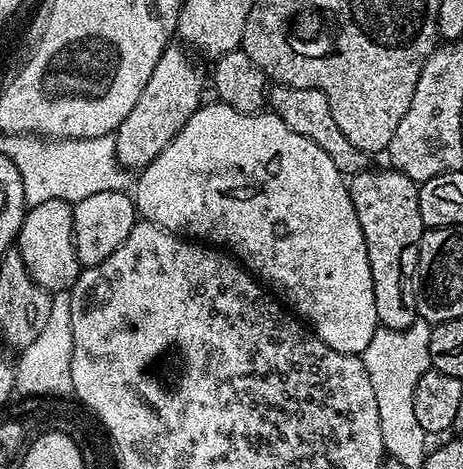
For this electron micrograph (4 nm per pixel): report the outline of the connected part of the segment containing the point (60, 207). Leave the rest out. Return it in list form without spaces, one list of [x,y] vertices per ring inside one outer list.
[[[63,200],[30,205],[19,231],[17,251],[21,254],[21,260],[25,262],[25,268],[29,270],[33,282],[52,294],[70,290],[81,271],[73,242],[72,205]]]

